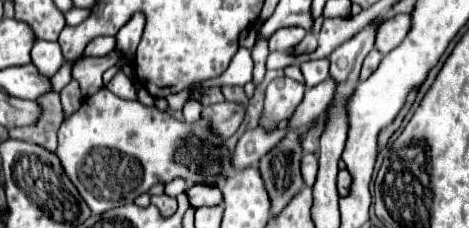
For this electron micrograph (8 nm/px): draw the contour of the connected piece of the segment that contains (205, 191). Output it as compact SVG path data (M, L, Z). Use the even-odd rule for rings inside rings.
M196 183L192 189L186 191L190 197L190 205L194 207L202 207L202 205L222 205L224 197L218 185L210 185L210 183Z

